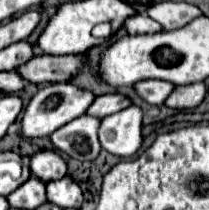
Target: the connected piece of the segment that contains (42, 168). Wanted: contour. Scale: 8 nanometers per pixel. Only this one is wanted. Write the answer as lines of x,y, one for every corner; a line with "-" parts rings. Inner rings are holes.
38,151
30,157
30,173
40,181
54,181
66,175
66,163
56,151

